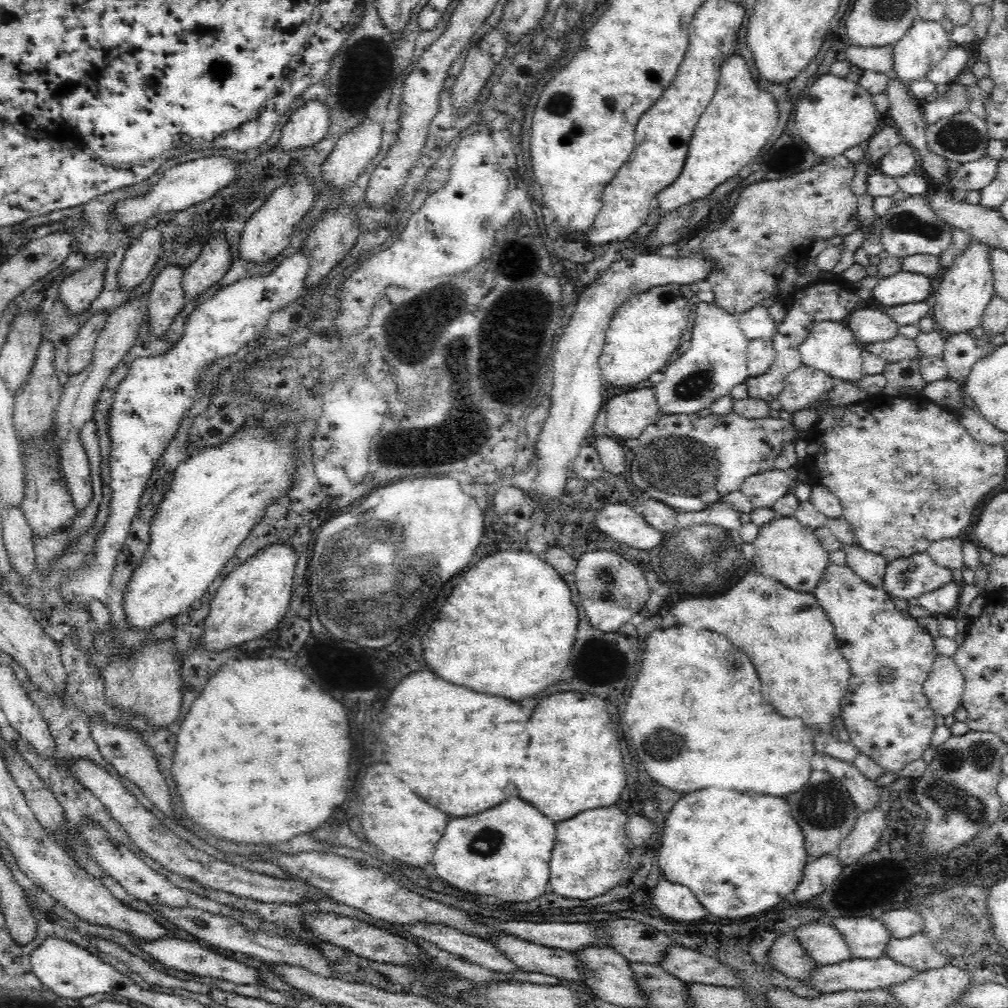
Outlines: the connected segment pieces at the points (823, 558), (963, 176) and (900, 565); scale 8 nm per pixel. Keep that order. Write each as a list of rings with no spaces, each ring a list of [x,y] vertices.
[[[780,516],[761,526],[752,543],[755,547],[752,566],[756,573],[774,579],[801,594],[810,594],[816,590],[823,572],[830,564],[829,552],[821,545],[814,531],[798,521],[795,516]]]
[[[984,156],[969,163],[962,163],[958,170],[951,173],[952,190],[982,191],[995,178],[998,161]]]
[[[926,552],[889,561],[882,576],[881,587],[889,598],[909,601],[951,581],[951,570],[934,562]]]

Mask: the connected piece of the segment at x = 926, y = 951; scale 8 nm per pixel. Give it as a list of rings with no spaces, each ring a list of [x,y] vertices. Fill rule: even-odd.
[[[920,933],[902,940],[890,938],[886,944],[885,956],[918,972],[942,968],[947,964],[942,954],[934,951],[934,943]]]

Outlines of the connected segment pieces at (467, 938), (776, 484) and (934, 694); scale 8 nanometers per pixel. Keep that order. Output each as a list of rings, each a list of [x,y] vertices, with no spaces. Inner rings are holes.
[[[414,922],[414,924],[396,924],[412,936],[423,938],[439,949],[456,955],[468,962],[474,962],[487,968],[500,972],[514,972],[518,967],[504,956],[488,941],[479,937],[461,933],[455,928],[445,924],[428,924],[427,922]]]
[[[766,470],[750,475],[739,488],[749,499],[754,508],[771,508],[779,498],[790,492],[792,479],[786,471]]]
[[[937,655],[923,684],[923,691],[934,712],[942,716],[952,714],[961,704],[964,689],[965,678],[955,660]]]

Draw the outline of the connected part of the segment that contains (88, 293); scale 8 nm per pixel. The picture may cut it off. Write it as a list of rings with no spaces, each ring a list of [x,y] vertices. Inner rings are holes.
[[[94,258],[83,269],[68,275],[59,286],[58,299],[64,303],[68,315],[76,316],[86,312],[102,290],[106,258]]]

